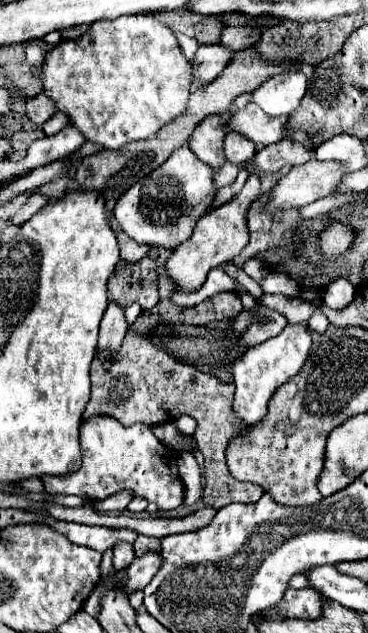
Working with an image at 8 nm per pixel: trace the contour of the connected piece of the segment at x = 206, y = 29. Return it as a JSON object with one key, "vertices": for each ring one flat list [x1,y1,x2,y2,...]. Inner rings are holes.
{"vertices":[[208,16,196,26,196,40,200,44,216,44,218,38,222,36,222,30,224,30,222,16]]}

